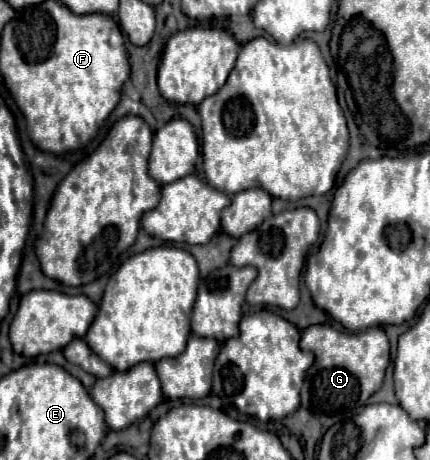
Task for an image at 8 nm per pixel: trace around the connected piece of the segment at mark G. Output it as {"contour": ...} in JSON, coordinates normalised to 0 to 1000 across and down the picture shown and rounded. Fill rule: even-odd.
{"contour":[[[765,704],[719,709],[700,722],[700,757],[723,761],[733,770],[728,796],[714,804],[705,843],[700,843],[700,883],[728,896],[737,909],[779,909],[779,913],[812,913],[816,904],[835,900],[853,878],[858,861],[877,852],[891,835],[895,804],[905,796],[905,739],[891,713],[853,713],[844,722],[784,722]]]}

